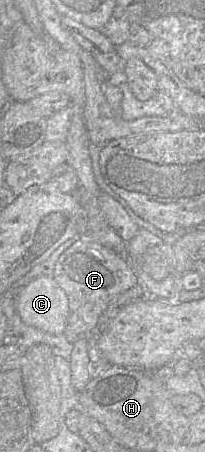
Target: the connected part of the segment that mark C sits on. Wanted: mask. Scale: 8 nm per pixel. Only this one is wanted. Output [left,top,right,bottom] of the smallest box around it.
[16,276,69,335]

